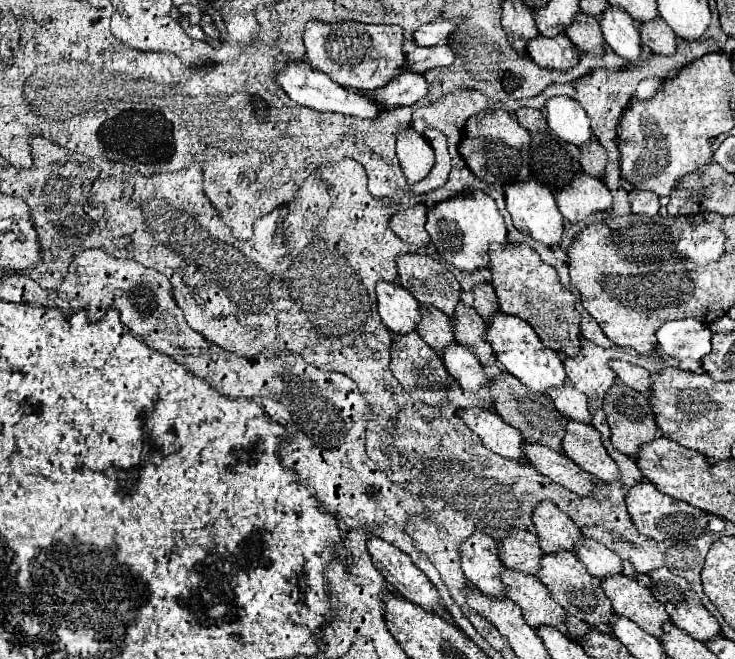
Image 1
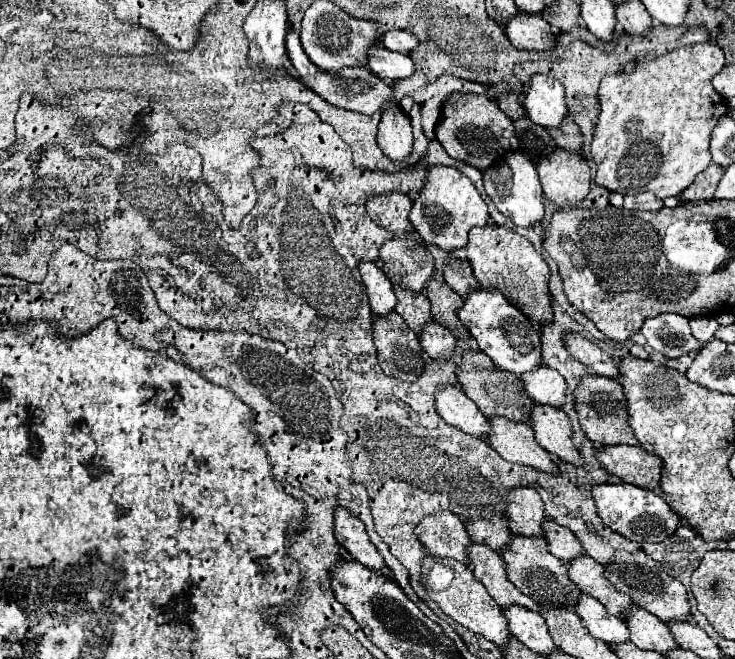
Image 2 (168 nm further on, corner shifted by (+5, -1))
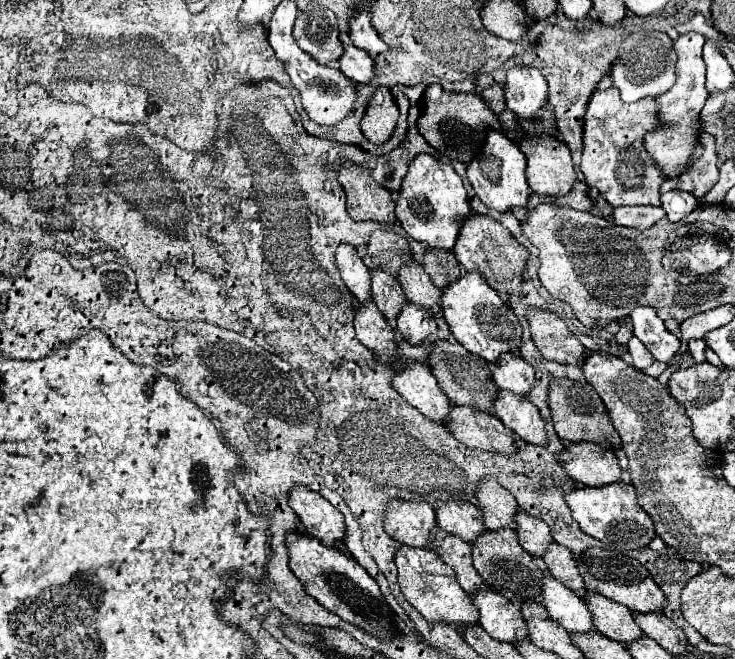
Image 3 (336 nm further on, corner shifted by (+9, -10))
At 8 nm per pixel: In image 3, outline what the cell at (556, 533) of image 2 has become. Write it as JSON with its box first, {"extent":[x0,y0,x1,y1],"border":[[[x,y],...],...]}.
{"extent":[516,510,554,558],"border":[[[520,510],[516,516],[516,532],[518,532],[518,540],[520,540],[522,548],[538,558],[542,554],[546,554],[548,546],[554,542],[554,536],[552,536],[548,524],[526,514],[524,510]]]}

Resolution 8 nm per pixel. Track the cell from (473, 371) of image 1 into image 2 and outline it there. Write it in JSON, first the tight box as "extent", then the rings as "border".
{"extent":[418,321,456,359],"border":[[[430,321],[430,323],[426,323],[426,327],[422,327],[422,331],[418,333],[418,339],[420,339],[422,349],[432,359],[452,357],[452,349],[456,345],[456,339],[452,337],[452,333],[446,327]]]}

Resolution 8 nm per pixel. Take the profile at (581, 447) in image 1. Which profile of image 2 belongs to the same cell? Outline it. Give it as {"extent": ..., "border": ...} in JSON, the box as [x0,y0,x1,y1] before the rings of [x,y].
{"extent":[530,405,582,465],"border":[[[532,405],[530,411],[530,423],[536,433],[536,441],[552,455],[556,455],[562,461],[580,465],[582,459],[578,451],[574,451],[574,443],[570,439],[570,421],[564,415],[564,411],[550,407],[550,405]]]}

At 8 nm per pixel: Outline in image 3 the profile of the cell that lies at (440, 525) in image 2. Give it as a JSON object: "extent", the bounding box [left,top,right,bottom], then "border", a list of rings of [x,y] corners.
{"extent":[386,502,436,550],"border":[[[390,502],[386,510],[386,530],[390,532],[390,536],[394,536],[398,544],[434,550],[436,526],[436,512],[426,502]]]}

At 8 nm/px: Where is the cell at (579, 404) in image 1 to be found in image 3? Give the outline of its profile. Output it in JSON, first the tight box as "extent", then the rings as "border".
{"extent":[492,356,536,398],"border":[[[502,356],[502,364],[496,364],[492,372],[498,388],[514,392],[516,396],[528,398],[530,392],[534,390],[536,384],[534,368],[520,356]]]}

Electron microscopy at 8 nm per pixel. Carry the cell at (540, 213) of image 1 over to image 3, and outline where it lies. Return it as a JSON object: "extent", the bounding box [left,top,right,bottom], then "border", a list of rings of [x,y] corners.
{"extent":[468,132,530,214],"border":[[[488,132],[482,152],[468,164],[468,180],[476,196],[490,208],[500,214],[512,212],[514,208],[528,208],[530,186],[526,178],[526,156],[522,150],[500,132]]]}

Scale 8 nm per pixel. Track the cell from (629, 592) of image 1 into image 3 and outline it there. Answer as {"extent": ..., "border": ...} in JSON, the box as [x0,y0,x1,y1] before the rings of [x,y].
{"extent":[542,544,588,598],"border":[[[550,544],[550,548],[546,550],[546,554],[542,556],[542,560],[546,562],[548,570],[552,572],[552,576],[564,584],[566,588],[570,588],[576,596],[584,598],[588,588],[584,586],[584,578],[580,576],[578,572],[578,564],[572,556],[572,552],[566,548],[566,546],[560,546],[560,544]]]}

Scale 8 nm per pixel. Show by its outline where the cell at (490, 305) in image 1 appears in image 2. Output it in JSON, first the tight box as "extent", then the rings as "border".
{"extent":[444,257,478,297],"border":[[[450,257],[444,265],[444,281],[460,295],[466,297],[472,289],[478,287],[478,281],[472,275],[472,267],[468,263],[468,259],[458,259],[458,257]]]}

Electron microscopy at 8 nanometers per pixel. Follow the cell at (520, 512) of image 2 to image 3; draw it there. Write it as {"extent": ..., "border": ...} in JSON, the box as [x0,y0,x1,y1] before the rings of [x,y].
{"extent":[476,478,520,530],"border":[[[486,478],[476,496],[480,500],[480,508],[484,512],[484,524],[488,530],[516,526],[516,514],[520,512],[520,506],[516,498],[494,478]]]}

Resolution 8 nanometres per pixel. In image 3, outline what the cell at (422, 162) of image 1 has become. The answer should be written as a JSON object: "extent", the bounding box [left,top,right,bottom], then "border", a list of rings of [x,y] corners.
{"extent":[362,88,398,144],"border":[[[378,88],[370,98],[370,106],[362,120],[362,132],[372,144],[384,144],[394,134],[398,124],[398,106],[388,88]]]}

